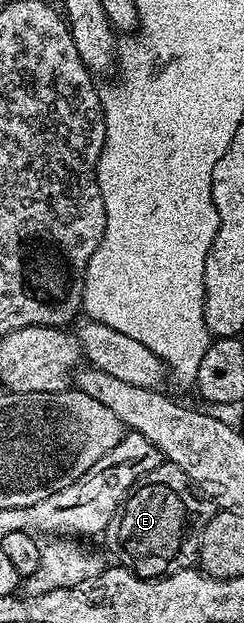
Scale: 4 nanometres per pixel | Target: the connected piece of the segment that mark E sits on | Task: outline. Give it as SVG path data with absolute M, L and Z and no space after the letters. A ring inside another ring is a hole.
M163 463L129 489L116 515L112 515L112 523L108 523L104 540L118 556L117 564L131 569L137 577L168 577L197 562L204 527L208 527L215 512L214 502L200 492L180 467Z

